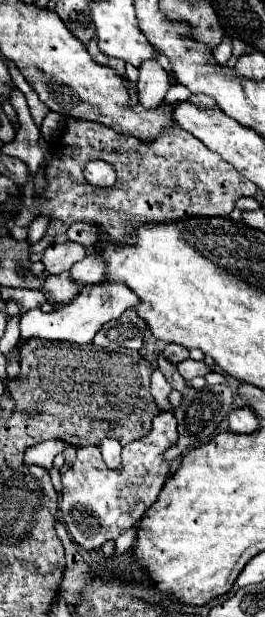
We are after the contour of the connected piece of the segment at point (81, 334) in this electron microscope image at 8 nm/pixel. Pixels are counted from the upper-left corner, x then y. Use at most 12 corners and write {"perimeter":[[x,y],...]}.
{"perimeter":[[101,281],[57,311],[21,315],[21,337],[91,343],[139,305],[119,281]]}

